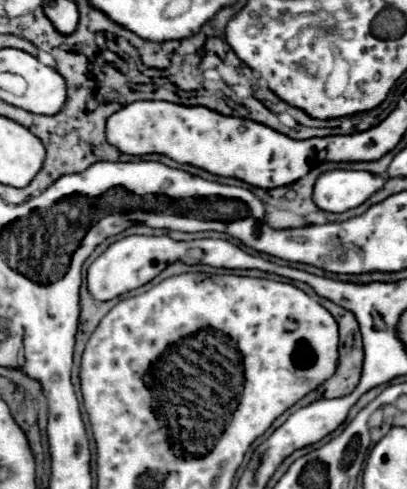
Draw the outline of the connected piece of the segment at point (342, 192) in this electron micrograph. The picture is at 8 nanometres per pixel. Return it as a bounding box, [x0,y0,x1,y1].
[313,171,387,213]

